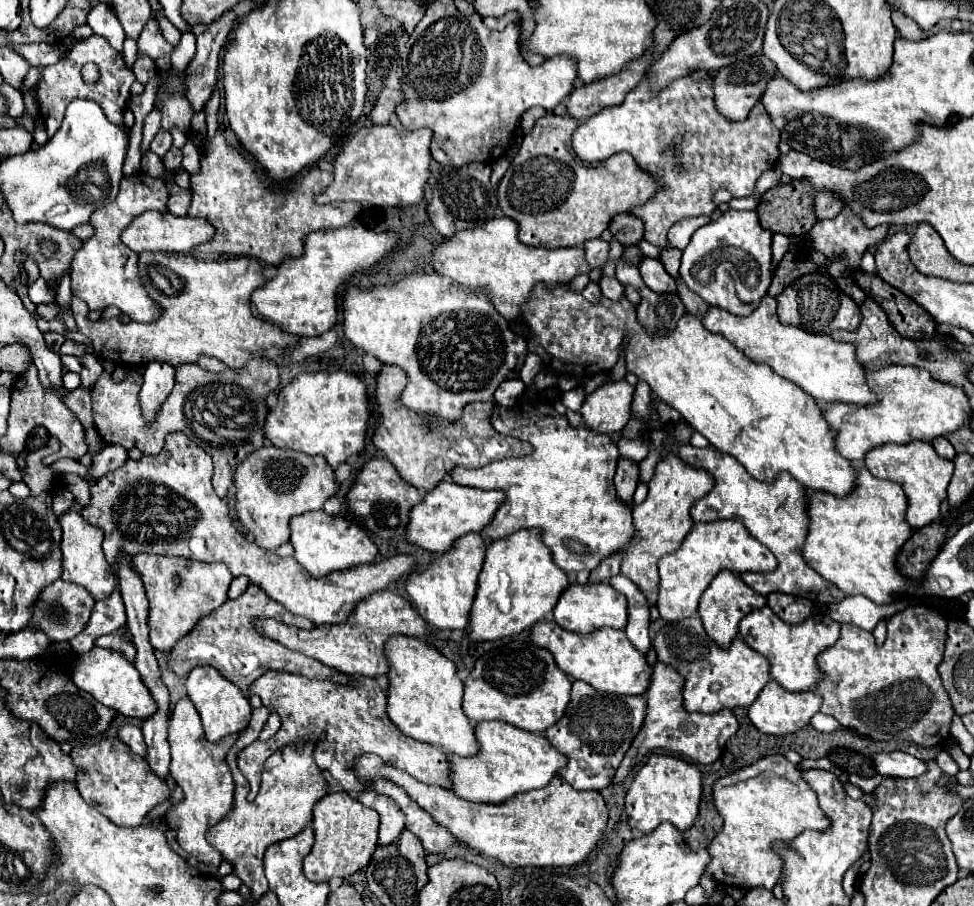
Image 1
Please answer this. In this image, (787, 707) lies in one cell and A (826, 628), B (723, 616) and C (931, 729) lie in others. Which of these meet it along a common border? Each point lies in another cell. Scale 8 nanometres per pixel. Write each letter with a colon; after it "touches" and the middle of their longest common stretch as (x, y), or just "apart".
A: touches (788, 689)
B: apart
C: touches (821, 697)

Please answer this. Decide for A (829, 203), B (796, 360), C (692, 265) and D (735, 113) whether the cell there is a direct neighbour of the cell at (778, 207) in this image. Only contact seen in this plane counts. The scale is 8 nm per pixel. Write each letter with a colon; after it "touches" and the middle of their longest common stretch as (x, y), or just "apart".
A: touches (813, 206)
B: apart
C: touches (761, 224)
D: apart

